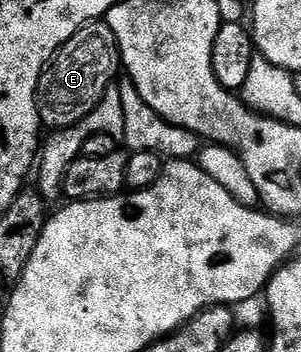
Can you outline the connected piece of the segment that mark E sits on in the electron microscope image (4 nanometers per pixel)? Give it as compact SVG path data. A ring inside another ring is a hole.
M103 20L90 21L87 25L83 25L79 31L68 40L65 45L52 56L52 60L48 62L44 74L40 77L40 82L36 88L36 106L38 107L38 115L40 116L41 126L47 127L49 130L59 131L62 129L69 129L72 125L77 125L86 115L90 115L95 111L100 100L104 98L104 92L108 89L109 85L113 84L117 80L118 74L116 75L116 69L118 73L118 66L121 64L120 60L120 49L116 46L116 40L114 35L110 31L110 27Z

